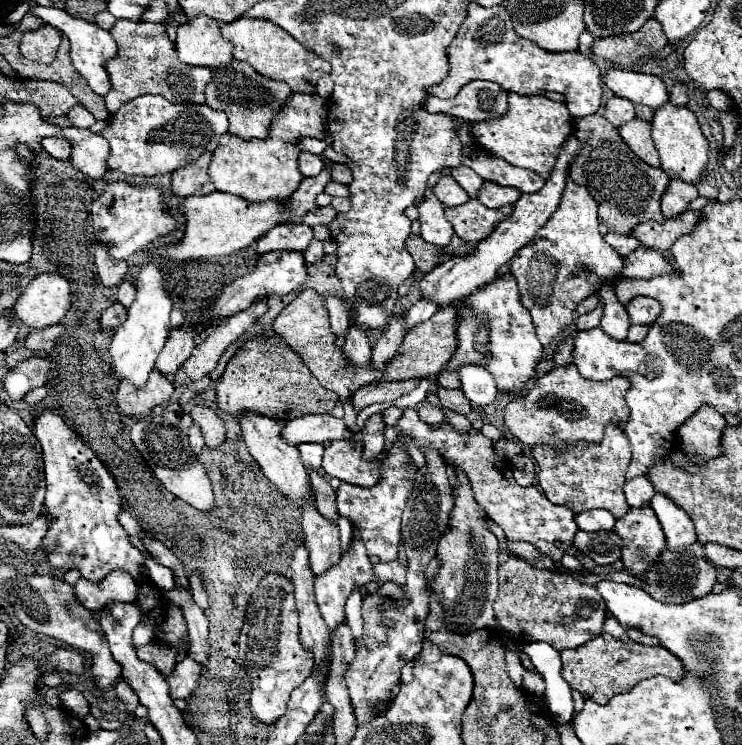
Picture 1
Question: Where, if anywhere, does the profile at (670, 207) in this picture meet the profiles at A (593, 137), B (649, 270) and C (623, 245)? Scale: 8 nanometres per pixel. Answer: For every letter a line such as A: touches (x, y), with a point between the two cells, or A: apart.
A: touches (660, 199)
B: apart
C: apart

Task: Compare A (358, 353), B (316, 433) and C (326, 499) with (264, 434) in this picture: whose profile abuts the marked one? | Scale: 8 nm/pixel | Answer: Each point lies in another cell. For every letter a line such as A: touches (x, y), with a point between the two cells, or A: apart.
A: apart
B: touches (285, 439)
C: touches (310, 484)

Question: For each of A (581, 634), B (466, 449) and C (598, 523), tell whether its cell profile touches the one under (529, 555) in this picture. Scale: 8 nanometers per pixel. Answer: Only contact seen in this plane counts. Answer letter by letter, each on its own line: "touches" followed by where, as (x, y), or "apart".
A: touches (535, 566)
B: touches (535, 546)
C: apart

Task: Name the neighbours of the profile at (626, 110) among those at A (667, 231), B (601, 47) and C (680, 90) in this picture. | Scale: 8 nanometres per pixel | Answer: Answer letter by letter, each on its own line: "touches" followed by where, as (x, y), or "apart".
A: apart
B: apart
C: apart

